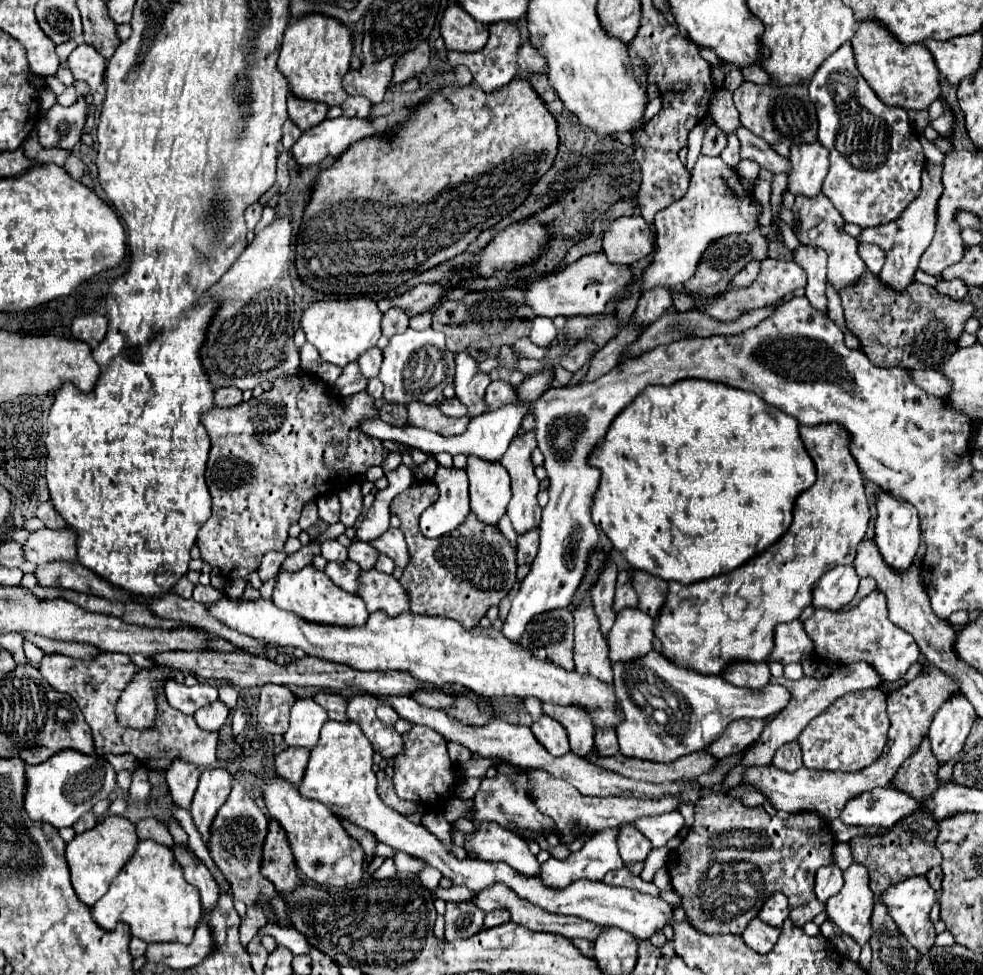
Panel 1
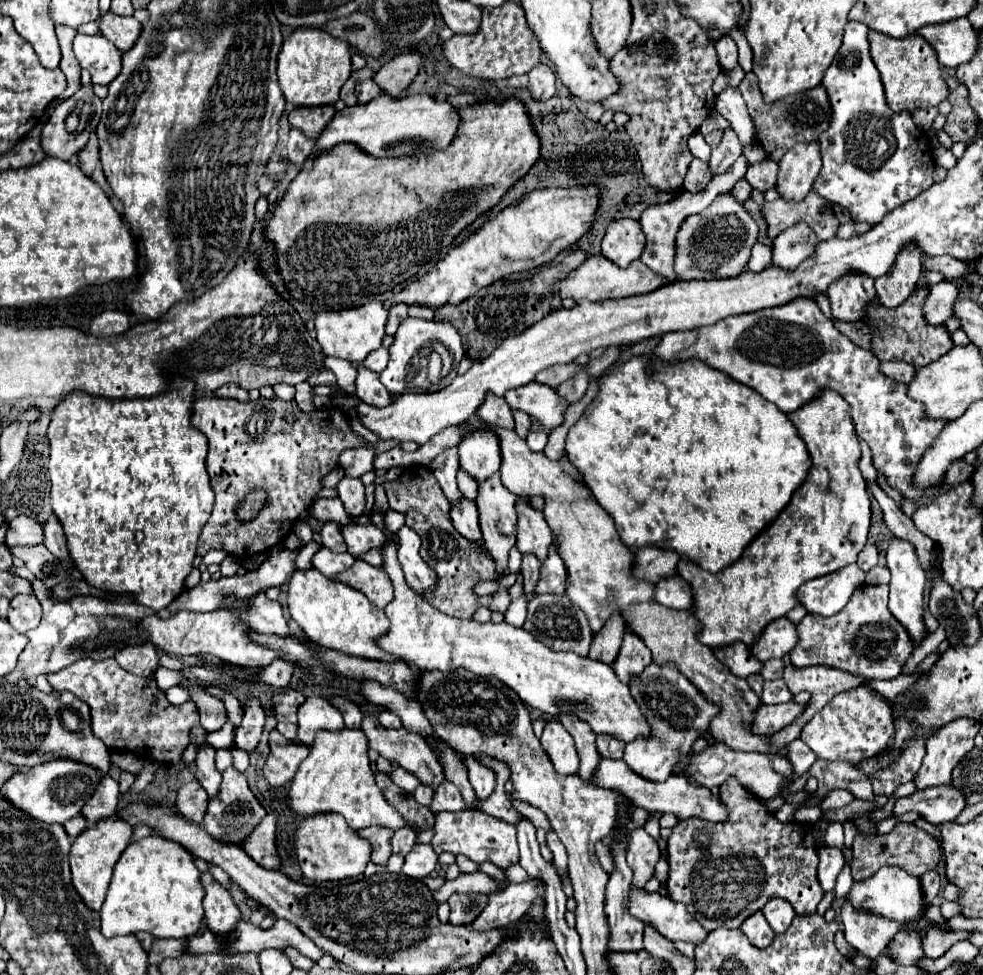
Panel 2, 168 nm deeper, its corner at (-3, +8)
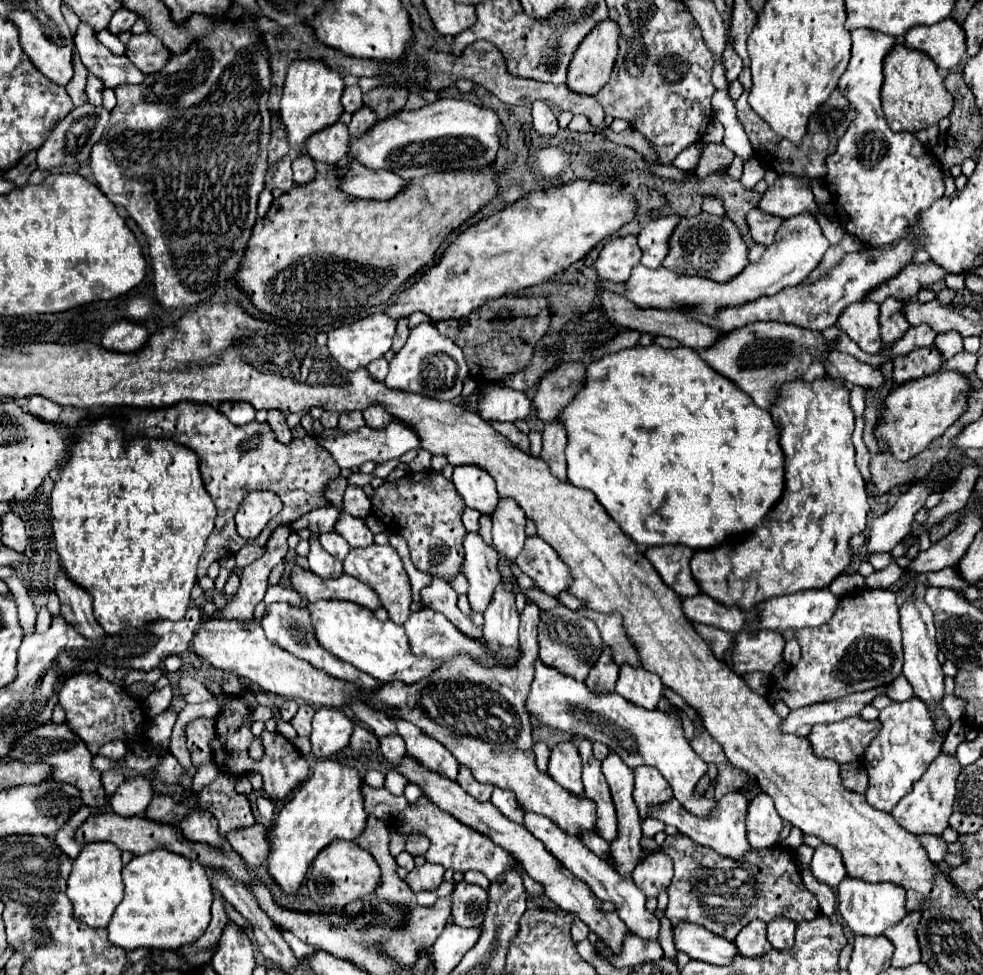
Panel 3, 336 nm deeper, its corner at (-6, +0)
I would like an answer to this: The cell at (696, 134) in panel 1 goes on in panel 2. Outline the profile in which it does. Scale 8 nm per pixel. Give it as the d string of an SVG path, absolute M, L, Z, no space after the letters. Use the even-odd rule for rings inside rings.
M695 158L687 170L687 178L685 178L683 188L689 192L699 192L699 190L703 190L703 186L707 186L707 182L711 178L713 178L713 174L711 174L709 166L703 160Z

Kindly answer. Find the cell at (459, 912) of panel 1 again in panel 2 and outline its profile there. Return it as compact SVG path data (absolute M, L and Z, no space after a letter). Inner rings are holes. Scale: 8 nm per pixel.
M453 894L449 900L451 924L471 924L487 906L487 896L481 894Z

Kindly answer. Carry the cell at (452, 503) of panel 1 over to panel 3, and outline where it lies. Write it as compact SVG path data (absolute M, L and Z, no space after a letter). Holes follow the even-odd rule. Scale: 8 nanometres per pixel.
M468 532L464 538L464 550L466 560L462 564L462 572L470 582L468 600L472 610L484 612L492 600L492 594L496 586L500 584L500 572L498 572L498 552L484 544L484 540Z

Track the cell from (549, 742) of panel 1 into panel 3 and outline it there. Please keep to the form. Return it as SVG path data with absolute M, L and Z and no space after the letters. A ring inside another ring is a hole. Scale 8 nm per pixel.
M564 742L552 748L550 754L550 764L548 764L548 774L552 780L556 780L562 788L576 796L584 796L584 786L582 786L582 760L572 742Z

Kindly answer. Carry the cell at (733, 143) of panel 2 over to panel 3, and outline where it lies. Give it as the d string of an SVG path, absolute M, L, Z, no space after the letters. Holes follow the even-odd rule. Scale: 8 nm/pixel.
M700 212L690 218L682 218L678 226L674 228L670 240L668 240L670 252L664 258L664 268L672 268L680 274L690 276L704 276L710 280L732 280L732 276L738 276L742 268L748 264L748 248L738 232L738 228L724 216L712 216L708 212Z

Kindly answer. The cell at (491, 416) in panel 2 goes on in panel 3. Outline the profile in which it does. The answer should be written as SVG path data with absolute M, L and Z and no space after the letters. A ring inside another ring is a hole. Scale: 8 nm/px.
M508 422L508 424L492 424L492 428L494 428L496 432L500 432L502 436L506 436L506 438L508 438L514 446L518 446L522 452L530 454L530 442L528 442L528 436L522 434L512 422Z

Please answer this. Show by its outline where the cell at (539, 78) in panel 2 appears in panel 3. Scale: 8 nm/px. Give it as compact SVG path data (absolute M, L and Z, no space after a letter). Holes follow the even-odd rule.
M538 100L532 108L532 116L534 116L534 130L540 136L556 136L558 134L560 128L556 122L556 114L550 110L548 104Z

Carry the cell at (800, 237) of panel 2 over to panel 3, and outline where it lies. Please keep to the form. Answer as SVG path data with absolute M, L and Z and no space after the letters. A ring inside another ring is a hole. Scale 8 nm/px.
M802 212L800 216L792 216L782 222L776 232L776 240L766 248L764 256L758 262L750 262L736 278L728 282L714 282L702 276L686 276L666 268L644 268L638 264L630 276L626 298L638 304L640 308L658 308L658 310L684 310L714 316L722 308L746 304L758 300L760 296L770 296L780 292L782 288L800 284L822 260L828 240L822 234L822 228L812 212Z

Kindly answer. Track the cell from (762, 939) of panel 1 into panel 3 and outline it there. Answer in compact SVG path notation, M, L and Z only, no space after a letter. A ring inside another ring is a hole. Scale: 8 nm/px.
M752 920L748 922L740 934L736 936L734 944L738 946L740 954L742 956L748 956L748 958L754 958L754 956L762 956L766 952L772 950L772 946L768 944L766 940L766 924L760 922L760 920Z

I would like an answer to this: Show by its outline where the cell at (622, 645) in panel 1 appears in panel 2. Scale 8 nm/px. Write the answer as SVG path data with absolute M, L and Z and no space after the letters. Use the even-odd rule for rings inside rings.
M625 630L621 650L613 662L613 670L617 672L619 680L627 684L629 676L641 672L641 668L645 668L645 664L649 662L651 662L651 652L645 646L645 642L641 642L641 638L635 632Z

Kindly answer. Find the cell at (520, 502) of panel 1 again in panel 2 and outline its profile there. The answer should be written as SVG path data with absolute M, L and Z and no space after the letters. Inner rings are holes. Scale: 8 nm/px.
M527 496L517 498L517 548L519 552L531 552L539 560L547 556L547 546L553 540L551 528L541 510L535 510Z

